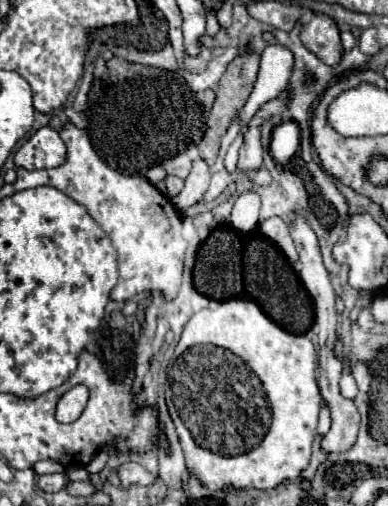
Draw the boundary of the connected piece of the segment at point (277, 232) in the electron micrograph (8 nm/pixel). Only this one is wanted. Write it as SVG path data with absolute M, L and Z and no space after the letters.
M273 216L273 218L269 218L269 220L263 220L263 222L259 224L259 232L261 232L265 238L269 238L271 242L275 242L275 244L283 250L283 254L289 258L289 262L291 262L293 268L299 268L299 266L301 266L301 264L297 264L297 262L299 262L299 256L297 256L295 242L293 242L293 238L291 238L289 226L287 226L281 218Z

